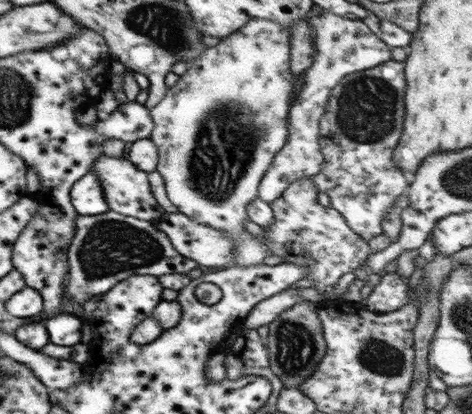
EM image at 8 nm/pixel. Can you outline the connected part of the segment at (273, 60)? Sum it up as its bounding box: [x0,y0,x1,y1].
[149,18,301,266]

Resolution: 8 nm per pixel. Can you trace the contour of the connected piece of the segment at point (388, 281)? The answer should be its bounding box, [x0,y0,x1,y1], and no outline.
[362,273,411,313]

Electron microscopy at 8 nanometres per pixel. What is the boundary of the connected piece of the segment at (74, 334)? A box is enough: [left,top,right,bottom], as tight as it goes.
[45,312,83,346]

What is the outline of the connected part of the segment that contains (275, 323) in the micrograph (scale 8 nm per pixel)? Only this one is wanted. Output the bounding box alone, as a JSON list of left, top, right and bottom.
[267,300,327,389]

